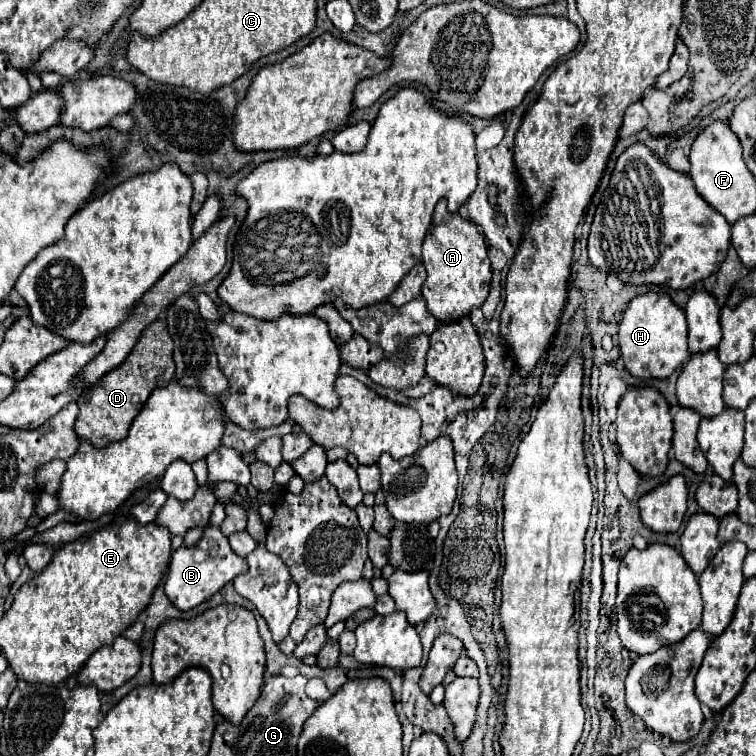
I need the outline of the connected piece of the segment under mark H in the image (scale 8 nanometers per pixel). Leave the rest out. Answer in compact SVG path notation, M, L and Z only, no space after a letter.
M665 293L637 295L619 321L619 351L625 369L639 379L665 379L689 361L687 321L683 311Z

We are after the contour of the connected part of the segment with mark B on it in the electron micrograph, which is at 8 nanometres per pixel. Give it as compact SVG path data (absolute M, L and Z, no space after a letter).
M205 527L203 537L191 545L191 547L181 547L173 553L167 581L165 581L165 595L169 601L181 609L189 611L203 601L211 599L225 583L233 581L237 575L247 571L247 561L239 555L233 553L227 537L221 533L219 527Z

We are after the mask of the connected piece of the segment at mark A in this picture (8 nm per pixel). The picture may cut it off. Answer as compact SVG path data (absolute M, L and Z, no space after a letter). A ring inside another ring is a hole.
M441 199L435 205L433 221L427 229L423 241L423 265L427 279L421 287L421 295L427 303L427 309L441 323L459 321L473 307L481 307L489 293L491 281L491 261L487 257L487 243L475 223L463 219L459 213L447 211L447 201Z

